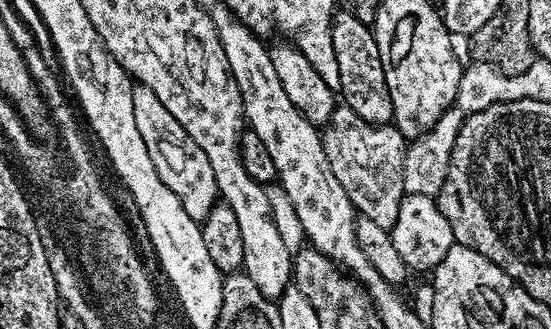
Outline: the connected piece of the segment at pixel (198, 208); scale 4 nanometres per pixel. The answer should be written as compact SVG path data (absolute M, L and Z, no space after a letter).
M136 85L133 89L134 119L142 140L146 143L150 159L160 180L180 199L186 213L196 222L203 222L209 215L209 209L219 198L217 179L210 161L201 146L171 116L170 111L154 97L150 88Z

